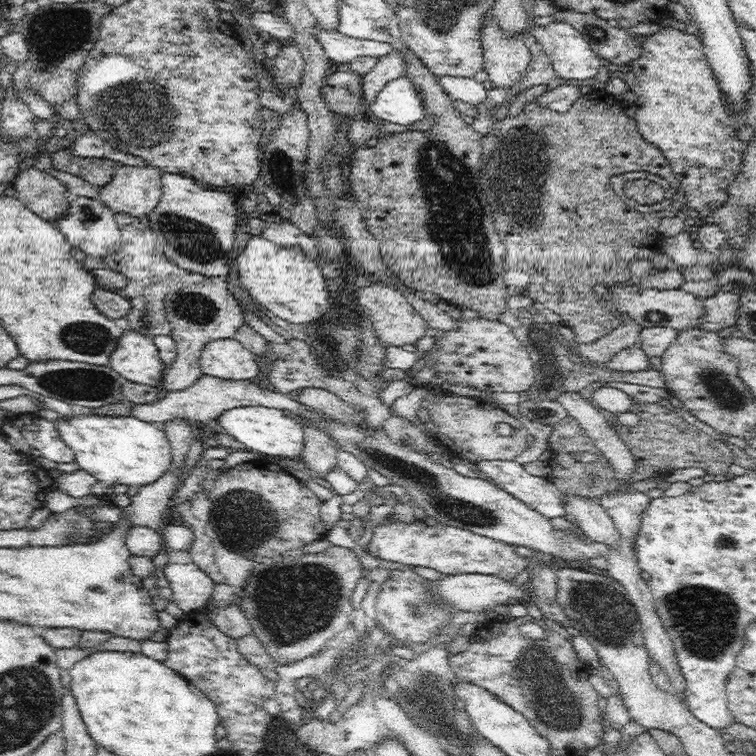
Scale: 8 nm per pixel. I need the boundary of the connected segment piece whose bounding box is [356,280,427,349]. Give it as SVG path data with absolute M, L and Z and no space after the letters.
M373 281L368 287L359 288L356 292L357 302L366 309L372 321L373 330L380 343L391 346L409 347L418 344L422 336L427 332L426 321L420 313L406 301L402 292L388 287L379 281Z

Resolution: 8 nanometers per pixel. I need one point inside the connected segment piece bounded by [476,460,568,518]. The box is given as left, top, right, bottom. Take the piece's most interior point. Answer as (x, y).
(542, 495)

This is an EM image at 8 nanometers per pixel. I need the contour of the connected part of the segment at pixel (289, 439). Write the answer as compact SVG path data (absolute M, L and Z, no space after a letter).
M242 406L224 411L216 423L225 428L231 434L245 444L250 451L261 452L266 456L278 457L281 459L300 459L304 450L304 429L303 423L294 415L287 416L279 408L268 408L261 406Z

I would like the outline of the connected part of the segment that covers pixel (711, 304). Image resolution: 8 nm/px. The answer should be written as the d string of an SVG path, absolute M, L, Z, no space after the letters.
M721 290L704 300L704 316L696 326L701 330L718 332L737 324L738 304L740 297L732 291Z

